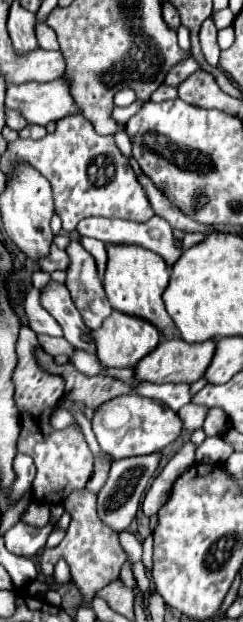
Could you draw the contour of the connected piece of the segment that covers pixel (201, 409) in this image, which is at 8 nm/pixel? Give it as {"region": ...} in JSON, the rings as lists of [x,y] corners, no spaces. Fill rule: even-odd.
{"region":[[[189,402],[187,406],[183,406],[177,414],[183,422],[183,428],[201,428],[203,422],[205,422],[205,416],[207,416],[207,406],[199,406],[199,404],[193,404]]]}

